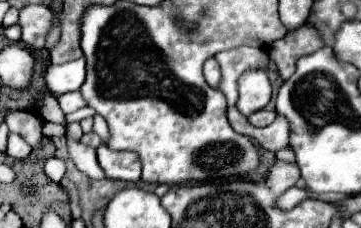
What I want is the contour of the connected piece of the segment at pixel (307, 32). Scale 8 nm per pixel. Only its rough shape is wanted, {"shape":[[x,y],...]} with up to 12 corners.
{"shape":[[309,26],[291,30],[273,42],[269,56],[287,80],[301,56],[323,42]]}

